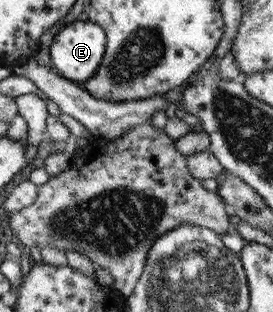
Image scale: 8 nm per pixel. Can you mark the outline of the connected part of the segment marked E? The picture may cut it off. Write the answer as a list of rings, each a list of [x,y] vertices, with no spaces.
[[[75,21],[54,35],[50,46],[50,58],[54,69],[65,79],[78,85],[91,81],[103,63],[107,51],[107,32],[99,25],[88,21]]]

